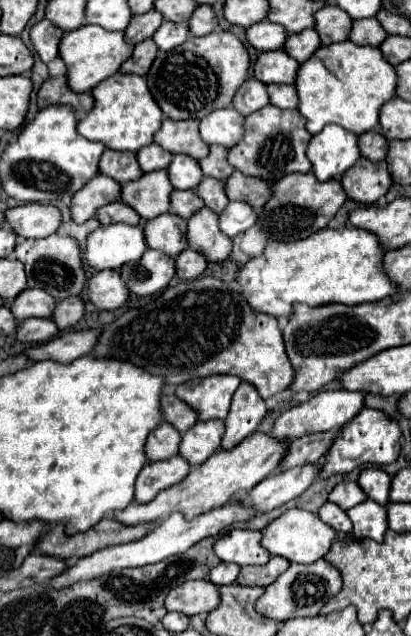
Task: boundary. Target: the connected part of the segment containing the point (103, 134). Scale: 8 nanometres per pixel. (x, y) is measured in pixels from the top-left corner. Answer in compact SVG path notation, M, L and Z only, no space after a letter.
M116 73L106 81L98 83L92 89L92 97L94 109L84 119L78 121L80 135L84 135L88 141L100 141L114 151L136 153L152 143L152 137L160 129L164 115L148 89L146 77Z

